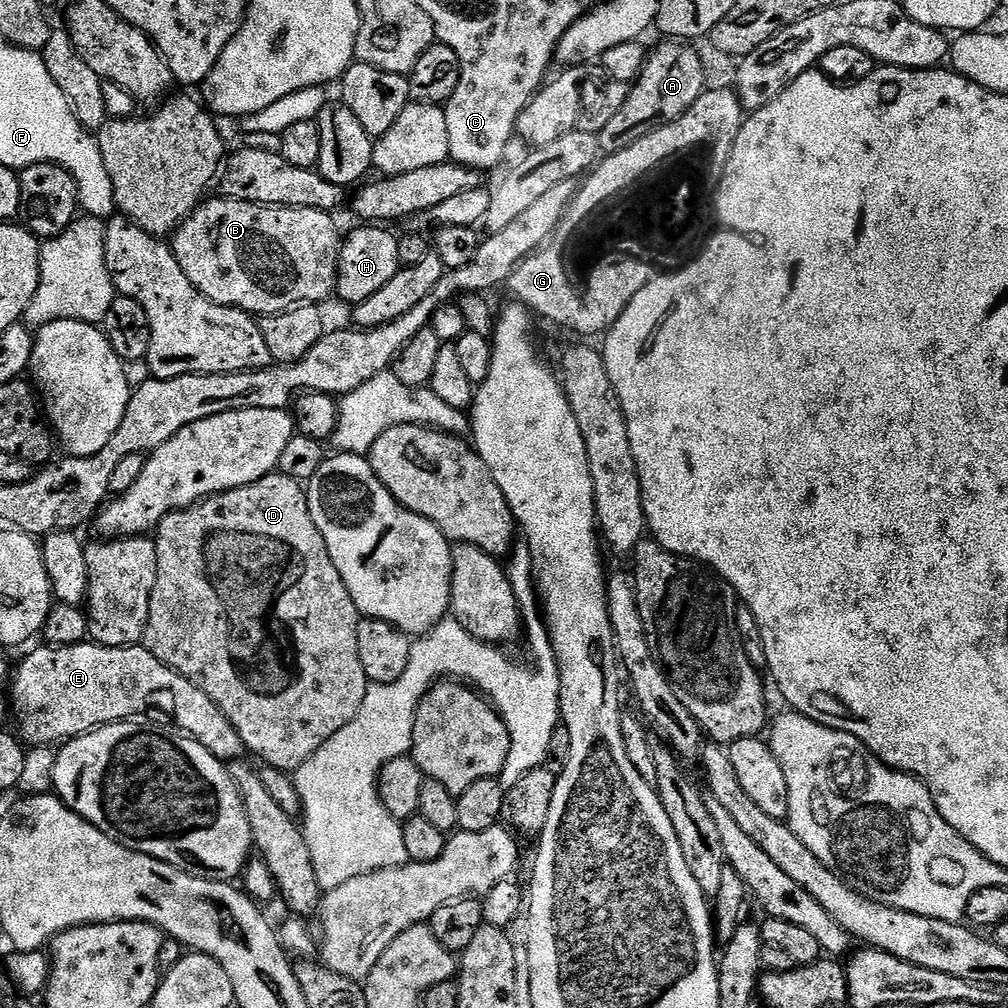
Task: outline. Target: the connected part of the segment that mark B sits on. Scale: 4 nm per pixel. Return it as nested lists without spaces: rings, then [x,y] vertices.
[[[208,198],[201,203],[199,208],[185,218],[183,224],[176,229],[170,240],[172,252],[176,255],[176,261],[182,266],[186,278],[190,278],[193,286],[199,290],[213,304],[221,304],[227,308],[240,308],[246,313],[255,314],[257,317],[273,316],[275,312],[285,312],[288,308],[295,308],[297,304],[319,305],[320,300],[330,297],[336,291],[336,267],[340,264],[340,249],[342,247],[342,232],[336,229],[336,224],[329,213],[322,210],[310,210],[309,208],[279,208],[278,206],[266,206],[265,204],[251,204],[243,198],[236,200],[212,200]]]

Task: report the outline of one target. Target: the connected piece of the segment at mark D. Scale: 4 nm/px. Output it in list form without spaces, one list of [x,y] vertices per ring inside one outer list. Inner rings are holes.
[[[273,474],[262,478],[258,482],[254,482],[250,486],[242,486],[229,492],[220,492],[217,496],[207,496],[206,499],[199,500],[197,504],[192,504],[189,508],[180,508],[177,512],[171,512],[168,516],[165,516],[155,529],[154,539],[156,541],[156,549],[158,550],[158,578],[154,582],[154,590],[150,594],[150,610],[148,611],[148,621],[146,622],[146,630],[144,631],[144,639],[142,641],[143,647],[147,648],[150,654],[154,654],[154,658],[158,658],[165,666],[174,669],[178,674],[182,674],[190,683],[198,686],[198,690],[202,690],[213,700],[218,706],[218,710],[222,710],[222,714],[226,716],[230,726],[234,728],[238,738],[242,740],[245,749],[249,753],[253,752],[260,759],[260,762],[276,768],[278,772],[295,773],[297,768],[301,768],[320,749],[322,742],[334,738],[334,734],[338,734],[338,730],[342,730],[342,726],[349,724],[358,714],[358,710],[362,710],[362,702],[366,698],[370,687],[366,670],[362,670],[362,658],[358,658],[358,626],[362,617],[359,610],[354,606],[354,598],[350,598],[350,590],[346,590],[346,582],[342,582],[342,574],[338,574],[338,570],[330,558],[330,550],[326,546],[318,526],[314,526],[314,518],[310,514],[308,493],[305,485],[294,478]]]

